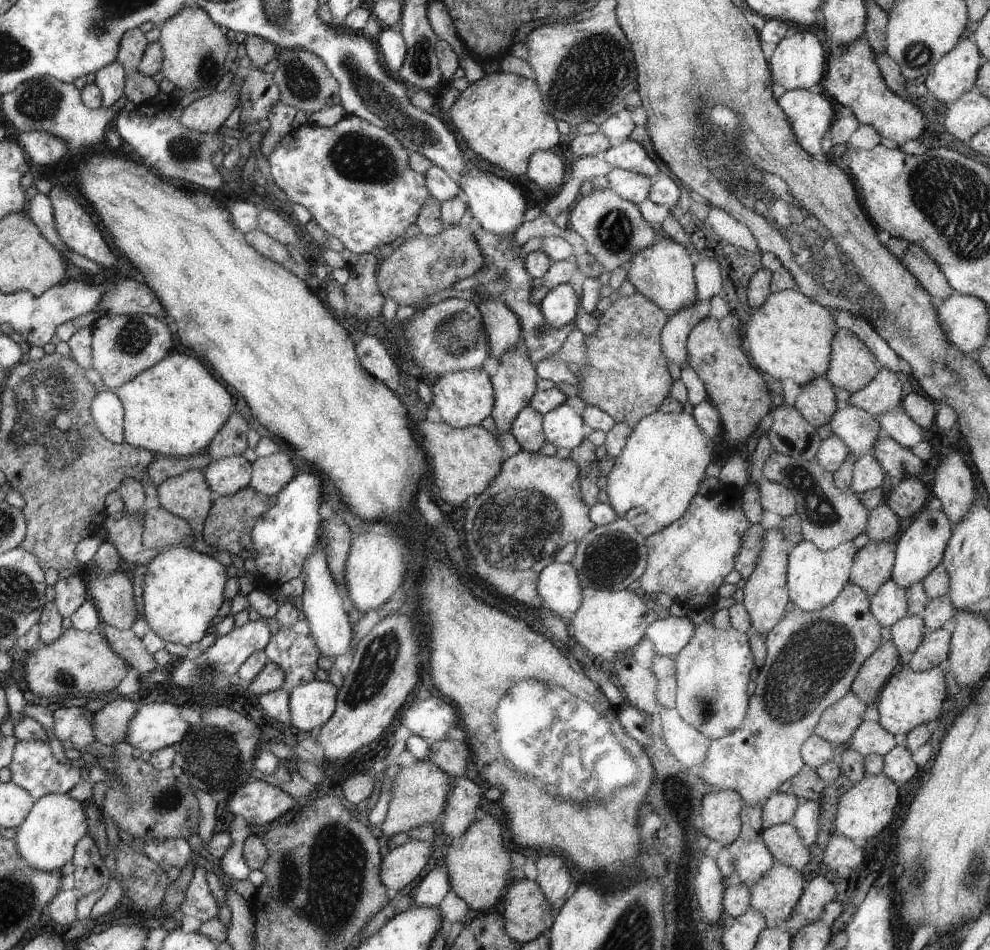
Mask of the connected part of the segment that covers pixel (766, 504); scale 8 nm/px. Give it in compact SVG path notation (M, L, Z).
M759 480L757 488L759 488L759 504L763 512L771 512L781 518L795 514L795 498L787 488L769 480Z

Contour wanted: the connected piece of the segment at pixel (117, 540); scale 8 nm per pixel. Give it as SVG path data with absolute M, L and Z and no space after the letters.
M123 512L123 520L105 520L105 540L113 544L113 548L119 554L119 560L123 564L123 570L135 570L139 566L145 566L155 552L143 548L141 532L143 532L143 520L137 520L137 516L131 516Z

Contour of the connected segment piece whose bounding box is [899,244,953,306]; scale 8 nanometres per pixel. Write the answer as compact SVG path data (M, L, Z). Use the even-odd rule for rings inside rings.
M907 244L907 250L903 252L903 256L899 256L899 262L907 268L907 272L929 294L933 306L941 304L943 300L947 300L947 296L953 294L953 290L949 288L945 276L937 268L937 264L919 246Z

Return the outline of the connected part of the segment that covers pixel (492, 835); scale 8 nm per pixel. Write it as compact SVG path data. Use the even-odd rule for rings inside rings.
M483 814L477 822L469 824L469 828L463 832L459 840L453 842L453 846L445 854L445 870L447 880L451 886L451 892L463 900L471 912L481 914L495 906L495 902L503 896L507 884L509 884L509 846L501 838L503 828L495 818L489 814Z

